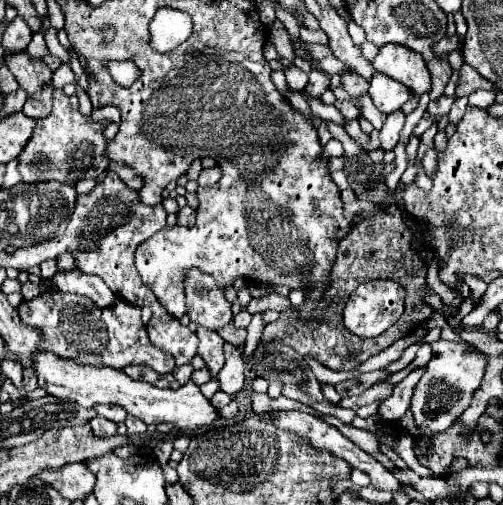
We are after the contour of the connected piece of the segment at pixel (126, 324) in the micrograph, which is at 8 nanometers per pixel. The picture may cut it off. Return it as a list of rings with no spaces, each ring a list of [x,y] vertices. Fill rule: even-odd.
[[[49,289],[37,299],[21,301],[17,311],[21,321],[45,331],[47,339],[41,343],[41,349],[53,351],[59,357],[81,361],[81,365],[105,365],[113,369],[125,369],[129,365],[149,365],[157,373],[171,373],[175,369],[173,355],[157,349],[149,341],[147,329],[141,321],[141,309],[121,301],[121,297],[117,297],[111,307],[99,309],[89,297]]]

